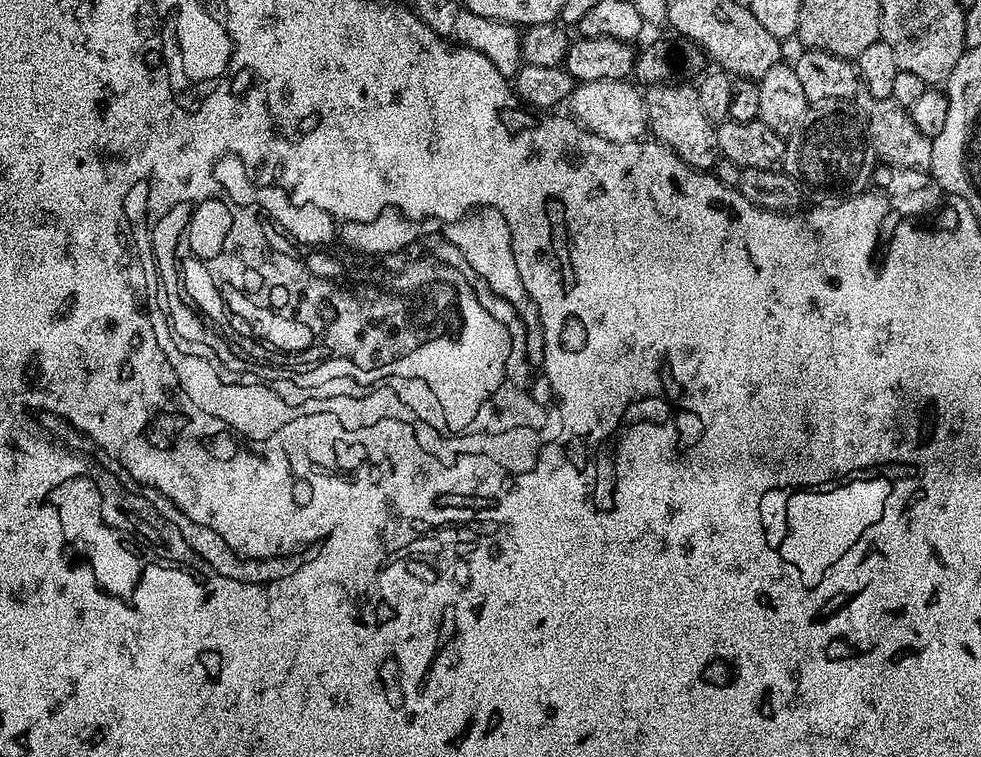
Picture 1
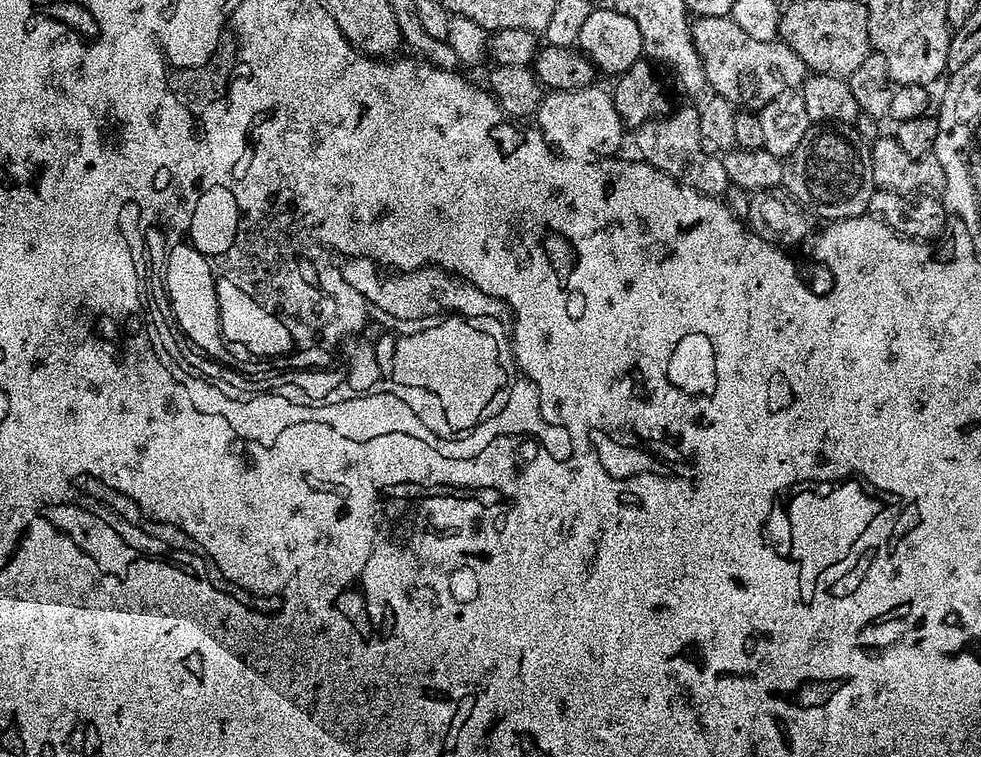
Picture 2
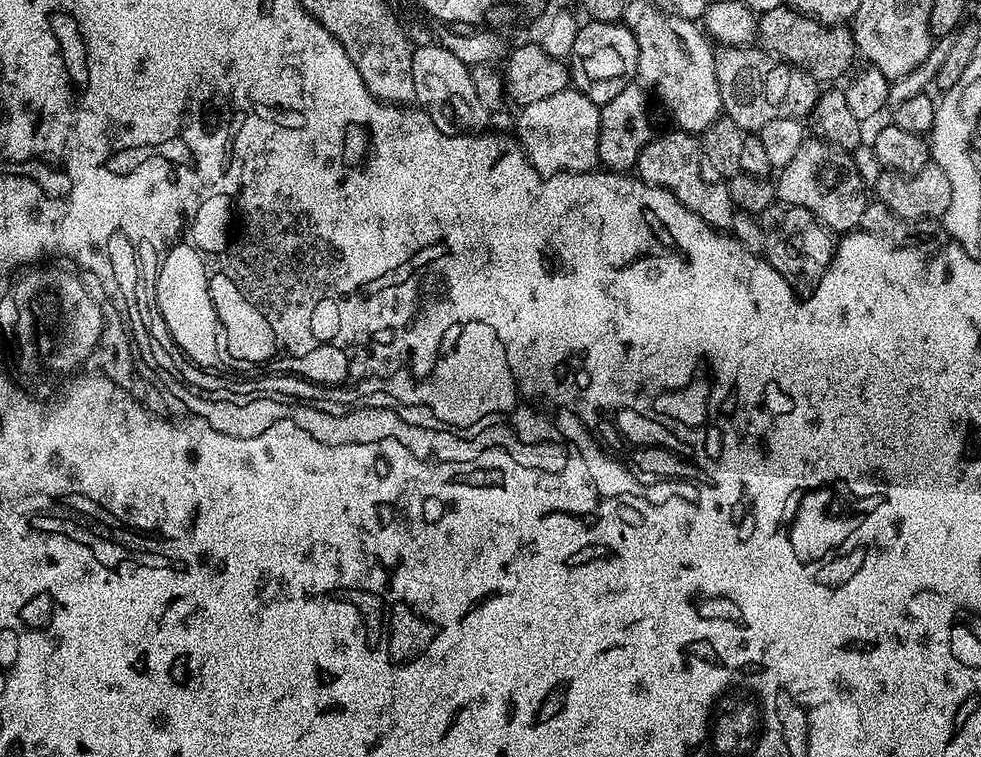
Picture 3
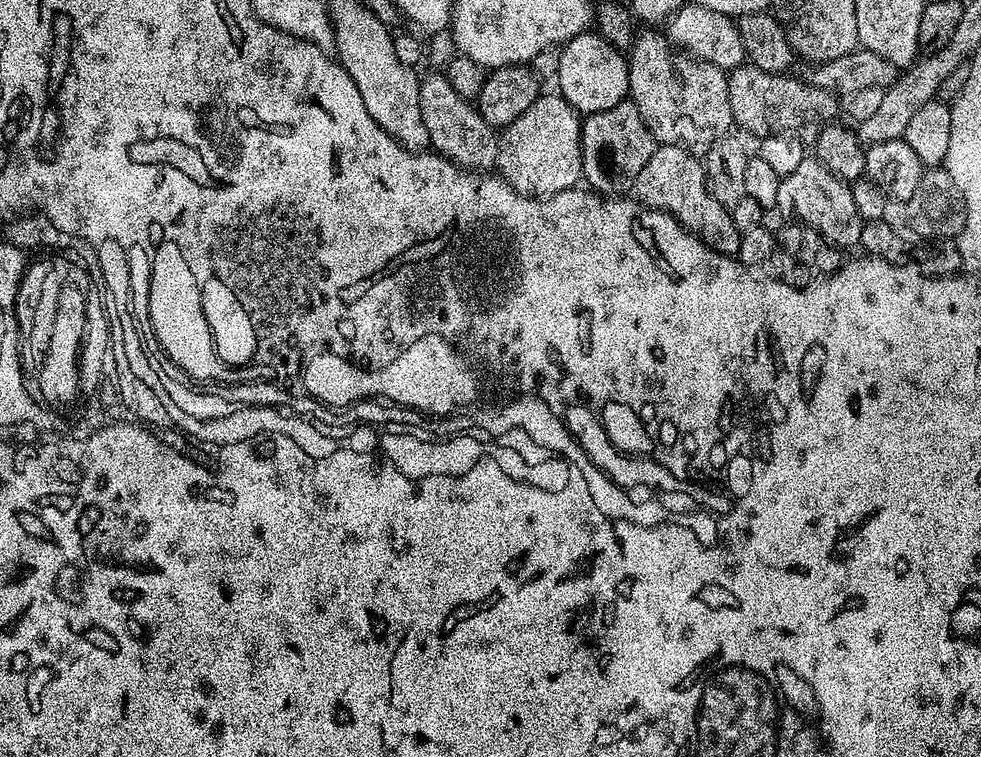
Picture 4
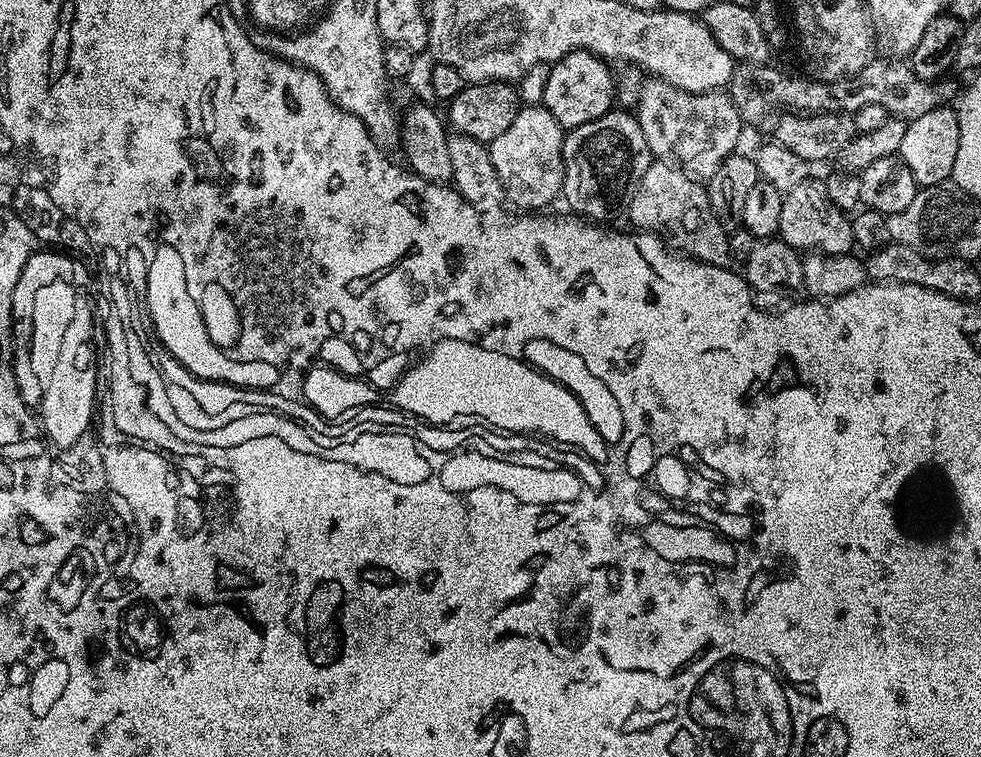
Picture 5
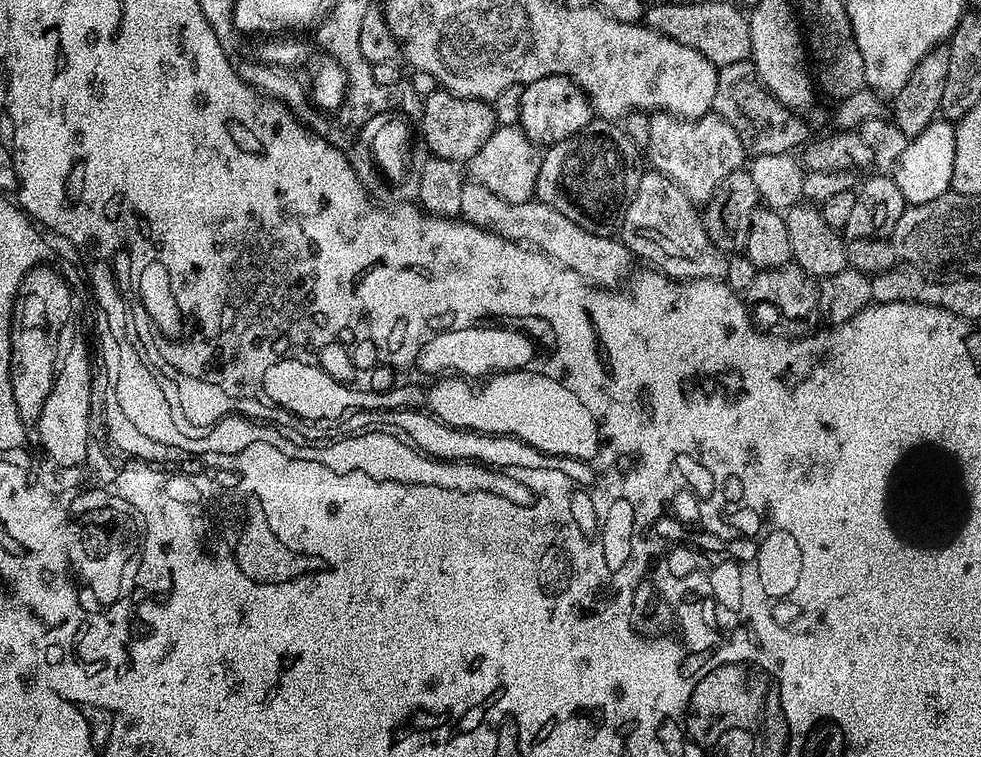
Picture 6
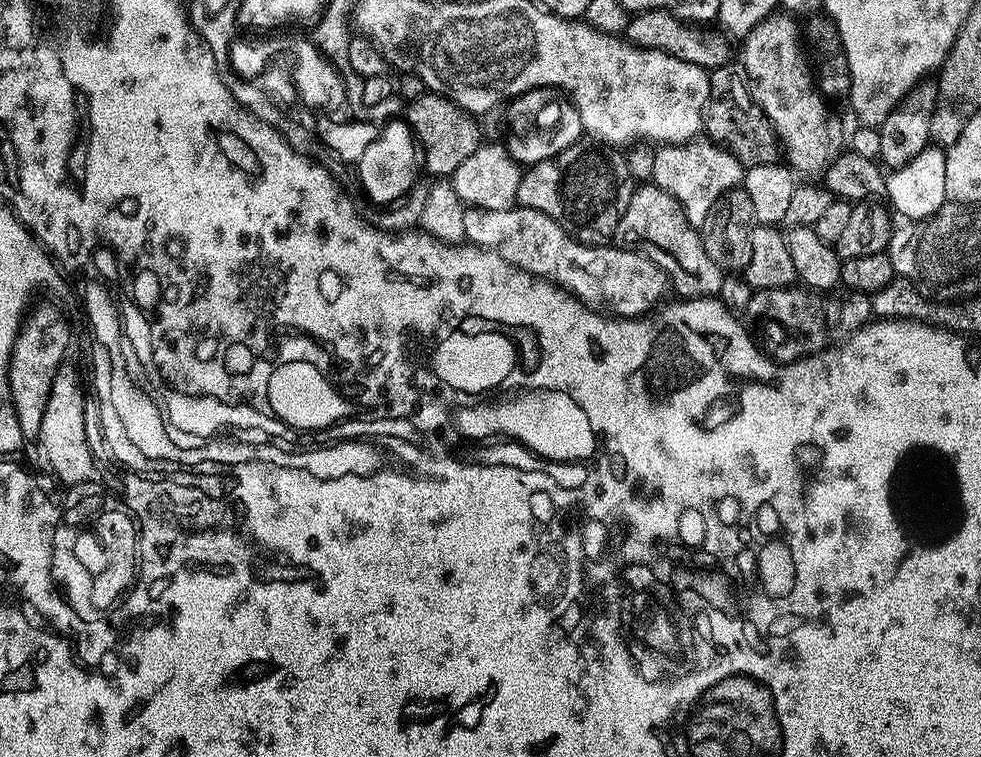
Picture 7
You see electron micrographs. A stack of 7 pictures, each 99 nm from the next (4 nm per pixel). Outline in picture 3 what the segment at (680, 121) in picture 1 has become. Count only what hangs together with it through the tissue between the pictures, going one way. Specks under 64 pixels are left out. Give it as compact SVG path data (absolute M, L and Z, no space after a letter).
M671 130L665 136L653 135L652 141L638 154L635 175L647 184L653 184L672 192L686 210L698 214L711 228L731 229L732 199L728 193L727 183L710 184L702 178L700 165L700 141L693 133Z

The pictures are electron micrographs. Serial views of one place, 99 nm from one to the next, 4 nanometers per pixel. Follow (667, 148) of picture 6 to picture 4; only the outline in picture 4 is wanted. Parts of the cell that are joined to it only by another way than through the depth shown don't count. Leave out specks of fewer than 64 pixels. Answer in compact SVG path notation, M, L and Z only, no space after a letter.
M663 31L644 32L641 36L639 33L632 41L627 61L628 95L632 104L638 106L638 114L642 114L650 134L654 134L657 145L677 144L679 148L689 150L708 150L733 131L728 72L725 69L705 64L677 50Z

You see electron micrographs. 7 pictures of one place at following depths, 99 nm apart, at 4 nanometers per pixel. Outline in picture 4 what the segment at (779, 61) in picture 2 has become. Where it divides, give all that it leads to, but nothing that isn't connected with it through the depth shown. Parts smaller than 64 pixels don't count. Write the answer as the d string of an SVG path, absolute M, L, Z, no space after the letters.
M745 62L740 67L733 68L728 72L728 89L730 90L730 110L732 111L733 121L739 127L741 124L746 131L753 132L756 138L777 134L815 138L820 135L823 128L837 119L837 97L829 89L814 86L807 79L795 80L792 74L777 74L767 72L761 68L755 68L751 62Z

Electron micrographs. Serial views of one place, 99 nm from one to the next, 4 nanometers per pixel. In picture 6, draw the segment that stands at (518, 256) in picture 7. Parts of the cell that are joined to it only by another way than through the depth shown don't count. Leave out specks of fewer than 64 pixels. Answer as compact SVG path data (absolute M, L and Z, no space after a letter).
M466 182L462 186L460 216L467 223L494 232L507 240L514 240L517 244L535 248L537 252L543 252L555 263L578 273L583 280L601 290L615 289L623 285L620 283L624 279L624 283L629 279L634 257L623 242L608 234L587 232L582 226L570 222L566 214L558 214L558 210L545 204L537 203L535 207L536 212L531 212L528 204L506 202L498 198L498 194L486 190L484 184Z

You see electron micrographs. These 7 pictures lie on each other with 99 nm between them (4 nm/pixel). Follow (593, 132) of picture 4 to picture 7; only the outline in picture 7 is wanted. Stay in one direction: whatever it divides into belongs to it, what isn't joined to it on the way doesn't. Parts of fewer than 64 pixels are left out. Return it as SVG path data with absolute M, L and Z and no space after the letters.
M580 142L571 144L569 148L558 153L553 160L543 160L531 165L521 175L518 182L516 204L521 209L541 212L554 218L582 243L600 246L615 237L618 222L622 218L622 214L626 214L626 206L630 206L634 181L632 181L632 172L628 169L627 162L616 153L619 151L605 150L600 146L583 148L582 145L583 143Z

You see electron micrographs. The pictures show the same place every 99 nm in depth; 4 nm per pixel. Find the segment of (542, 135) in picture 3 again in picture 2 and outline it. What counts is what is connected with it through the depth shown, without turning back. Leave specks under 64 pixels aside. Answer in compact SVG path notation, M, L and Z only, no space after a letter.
M599 86L582 90L566 90L565 92L549 91L543 97L540 108L534 115L535 123L549 143L554 145L563 155L573 158L612 158L617 155L620 143L624 140L626 125L621 120L618 110L612 101L611 91L603 92Z

